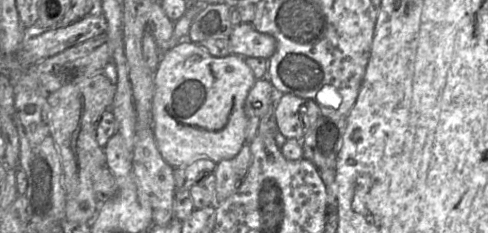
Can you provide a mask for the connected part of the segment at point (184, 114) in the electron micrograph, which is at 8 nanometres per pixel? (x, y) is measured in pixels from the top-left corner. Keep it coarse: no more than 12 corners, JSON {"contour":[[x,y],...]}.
{"contour":[[192,41],[154,74],[153,133],[170,166],[246,143],[245,58]]}

